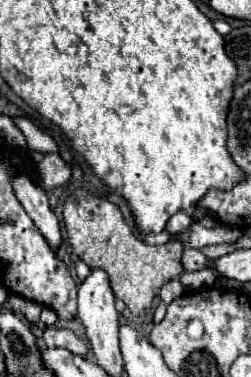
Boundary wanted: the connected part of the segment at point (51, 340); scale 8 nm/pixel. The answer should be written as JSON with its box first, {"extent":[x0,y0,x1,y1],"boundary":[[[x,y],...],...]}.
{"extent":[43,326,89,358],"boundary":[[[51,326],[43,332],[43,340],[49,348],[67,348],[73,354],[79,354],[79,356],[87,358],[87,352],[89,352],[87,344],[83,340],[79,340],[73,330]]]}

